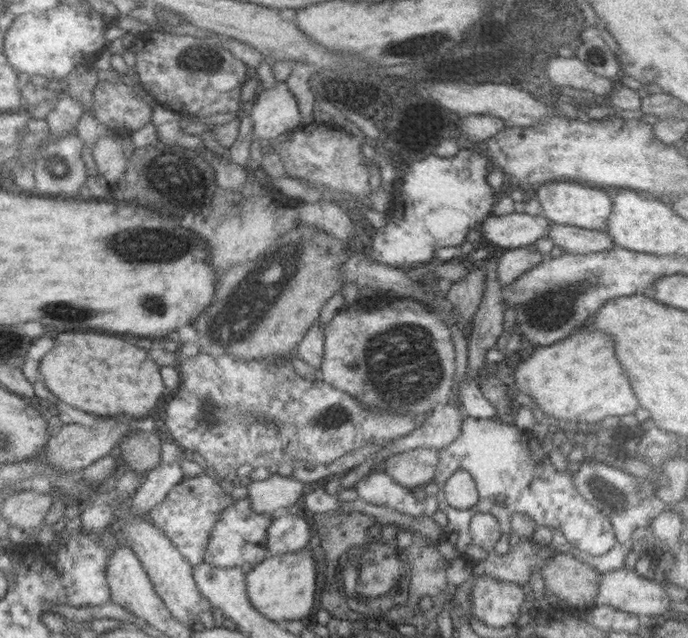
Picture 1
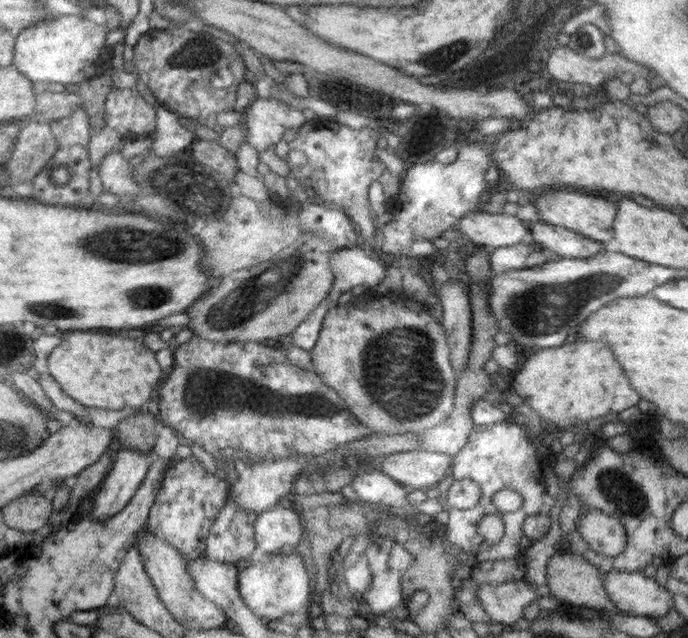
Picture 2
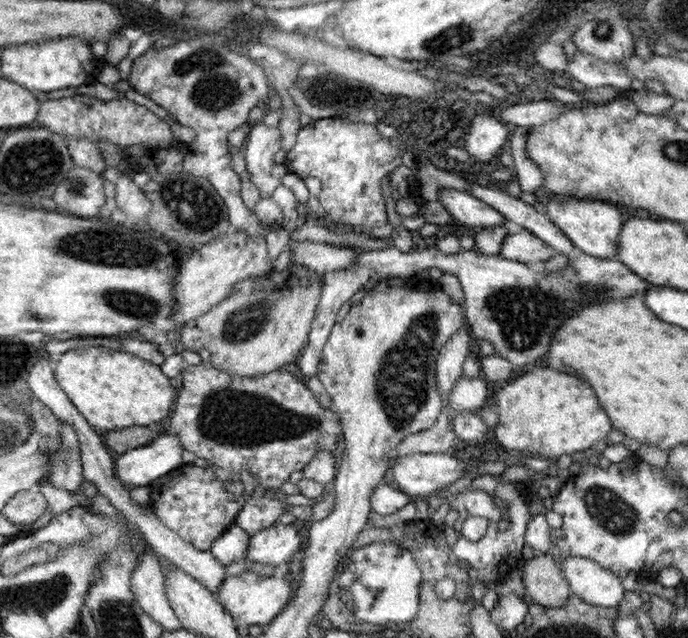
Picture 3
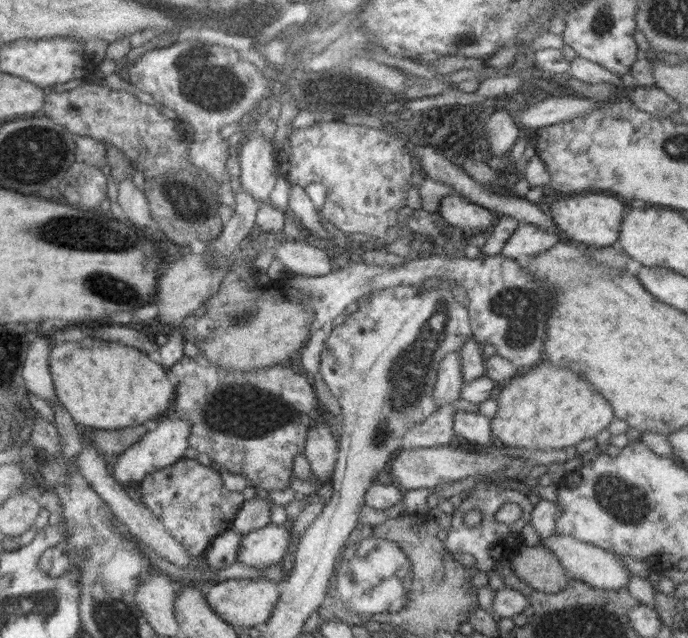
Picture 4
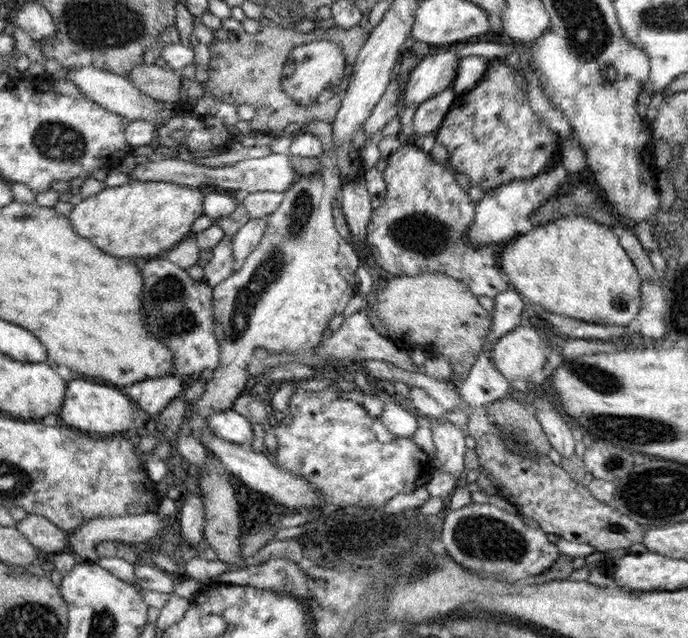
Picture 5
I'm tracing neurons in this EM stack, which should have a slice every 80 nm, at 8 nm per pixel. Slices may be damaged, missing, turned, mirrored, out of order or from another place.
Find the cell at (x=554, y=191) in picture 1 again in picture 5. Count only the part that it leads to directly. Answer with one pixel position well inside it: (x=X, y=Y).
(x=93, y=408)

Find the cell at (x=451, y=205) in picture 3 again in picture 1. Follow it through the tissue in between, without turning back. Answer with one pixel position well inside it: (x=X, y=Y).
(x=518, y=231)

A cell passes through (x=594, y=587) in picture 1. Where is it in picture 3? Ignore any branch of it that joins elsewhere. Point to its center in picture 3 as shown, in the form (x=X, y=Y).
(x=543, y=579)

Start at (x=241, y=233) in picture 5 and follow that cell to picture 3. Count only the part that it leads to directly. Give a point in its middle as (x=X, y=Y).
(x=449, y=368)

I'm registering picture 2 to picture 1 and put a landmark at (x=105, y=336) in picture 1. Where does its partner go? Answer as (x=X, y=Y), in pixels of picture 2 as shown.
(x=106, y=332)

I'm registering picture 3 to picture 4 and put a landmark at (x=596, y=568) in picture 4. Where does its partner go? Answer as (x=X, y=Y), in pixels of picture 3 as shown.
(x=588, y=579)

